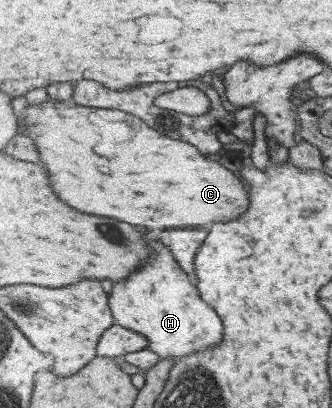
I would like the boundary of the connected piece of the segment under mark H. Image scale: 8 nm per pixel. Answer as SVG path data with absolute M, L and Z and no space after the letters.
M152 240L152 246L156 248L154 260L144 262L144 266L132 274L132 280L116 284L110 294L116 323L144 334L150 340L150 350L161 359L174 358L176 362L218 346L224 338L220 316L200 298L194 279L178 264L176 256L158 240Z

